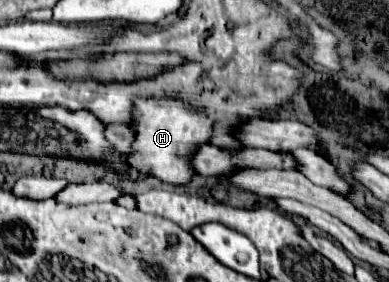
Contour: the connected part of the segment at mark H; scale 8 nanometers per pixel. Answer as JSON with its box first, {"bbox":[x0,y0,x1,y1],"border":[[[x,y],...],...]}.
{"bbox":[128,99,210,185],"border":[[[138,99],[132,125],[136,129],[136,151],[128,155],[130,165],[170,185],[188,183],[194,175],[194,169],[186,161],[186,155],[194,151],[192,145],[208,143],[210,121],[206,119],[206,115],[190,111],[186,103],[176,99]]]}

